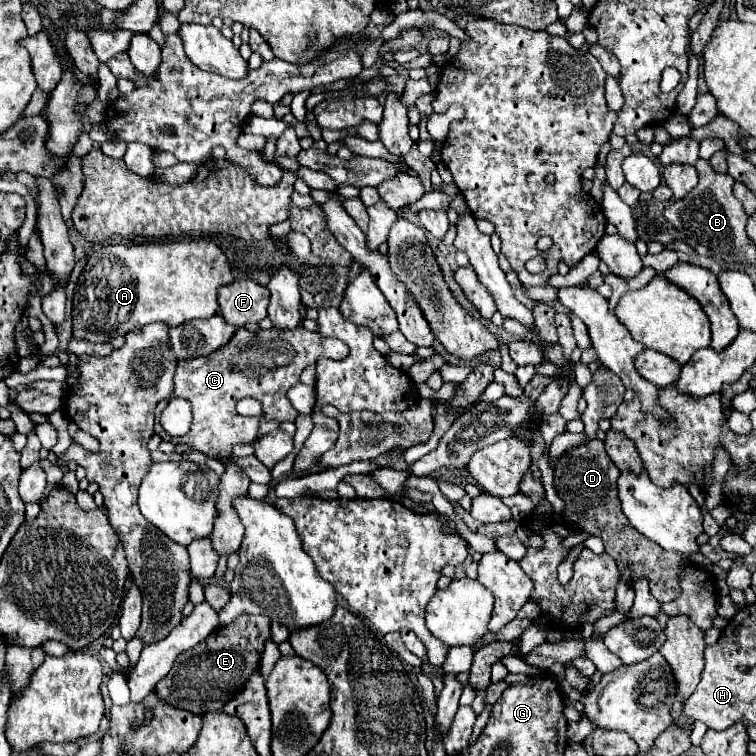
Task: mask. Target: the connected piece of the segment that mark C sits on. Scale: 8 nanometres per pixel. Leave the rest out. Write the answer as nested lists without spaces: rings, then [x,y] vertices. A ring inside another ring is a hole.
[[[243,327],[237,329],[233,339],[217,349],[213,355],[201,357],[201,359],[181,359],[177,363],[175,371],[175,385],[173,385],[173,397],[183,397],[191,401],[193,405],[193,423],[187,435],[183,437],[169,437],[159,423],[159,415],[163,407],[169,403],[169,399],[163,399],[157,403],[153,415],[155,415],[155,433],[163,441],[171,441],[175,445],[185,443],[199,453],[207,457],[229,457],[233,451],[233,445],[239,443],[253,443],[257,439],[259,431],[259,419],[255,417],[241,417],[235,411],[235,403],[243,397],[259,399],[263,405],[265,419],[273,421],[295,421],[297,411],[287,399],[287,389],[299,383],[299,375],[307,365],[313,365],[319,357],[329,359],[345,359],[349,353],[349,347],[345,347],[339,339],[329,339],[321,335],[313,335],[311,331],[303,327],[295,327],[293,331],[279,331],[277,337],[267,337],[263,333],[251,333]]]

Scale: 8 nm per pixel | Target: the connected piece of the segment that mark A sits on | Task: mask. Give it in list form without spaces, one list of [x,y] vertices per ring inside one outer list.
[[[171,241],[171,243],[139,243],[139,245],[103,245],[89,255],[73,297],[73,335],[91,343],[107,343],[117,335],[125,335],[135,327],[163,321],[177,327],[191,319],[211,317],[217,313],[217,289],[235,277],[225,253],[213,241]]]

